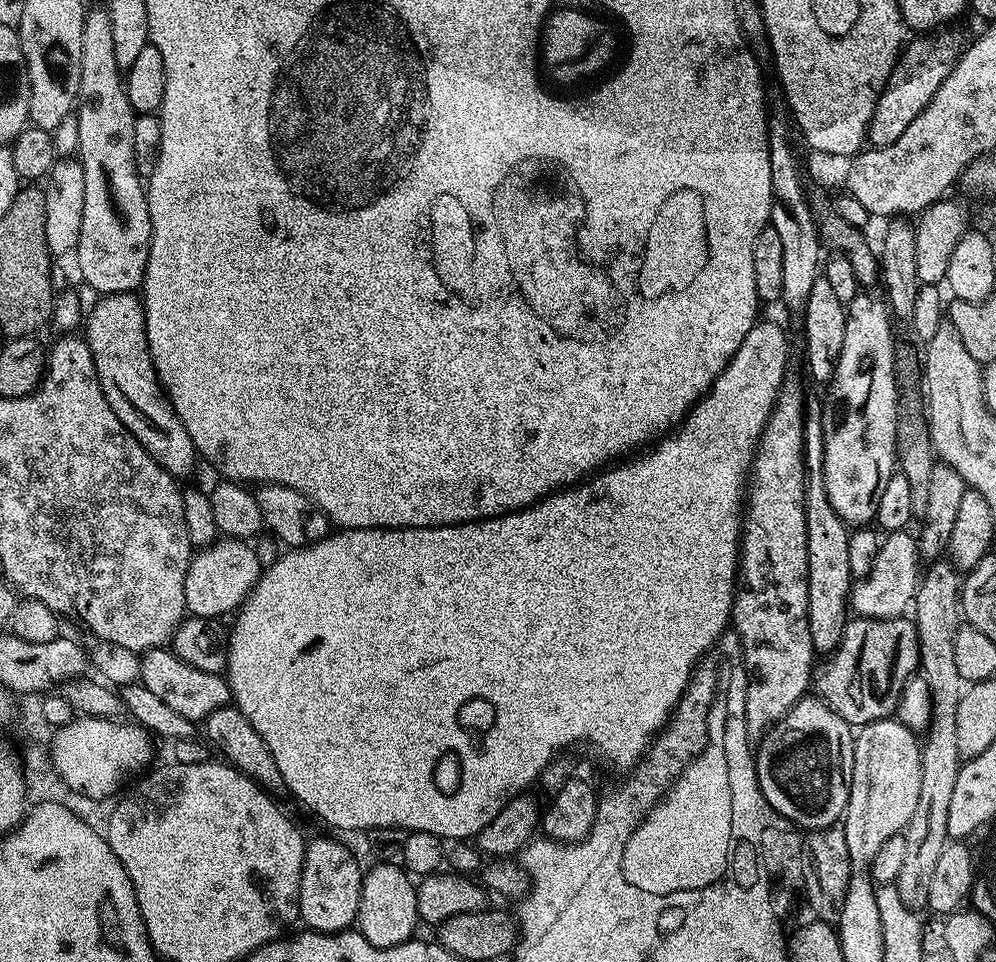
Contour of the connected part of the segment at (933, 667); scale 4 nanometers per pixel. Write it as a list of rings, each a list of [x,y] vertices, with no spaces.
[[[941,558],[929,563],[916,585],[914,623],[920,643],[920,668],[928,689],[932,692],[932,721],[923,735],[921,754],[922,784],[918,804],[903,833],[906,842],[906,858],[896,879],[896,889],[913,910],[928,906],[930,877],[938,867],[938,858],[950,842],[948,835],[948,811],[950,797],[954,794],[954,782],[958,782],[962,757],[958,750],[955,719],[958,718],[958,702],[966,691],[965,681],[960,679],[958,665],[954,662],[954,638],[962,623],[961,613],[962,576],[955,564]]]

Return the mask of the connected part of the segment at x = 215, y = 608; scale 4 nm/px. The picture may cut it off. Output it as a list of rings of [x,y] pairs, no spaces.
[[[220,538],[207,548],[199,549],[193,555],[190,566],[186,570],[185,609],[193,616],[200,616],[209,622],[215,616],[235,613],[244,599],[252,593],[252,588],[260,580],[262,563],[251,548],[251,543],[235,538]]]

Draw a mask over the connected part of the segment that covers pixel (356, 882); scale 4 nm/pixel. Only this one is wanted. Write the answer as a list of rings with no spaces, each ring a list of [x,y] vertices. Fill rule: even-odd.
[[[320,836],[317,840],[309,839],[304,850],[302,864],[302,882],[300,883],[300,915],[304,920],[303,927],[313,932],[342,932],[356,924],[358,906],[362,898],[364,872],[356,861],[356,856],[340,840],[331,840],[328,836]]]

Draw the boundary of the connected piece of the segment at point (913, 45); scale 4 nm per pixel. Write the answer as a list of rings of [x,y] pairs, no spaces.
[[[948,26],[941,27],[923,34],[916,34],[905,43],[900,59],[896,61],[894,70],[882,90],[882,94],[876,103],[876,109],[872,120],[868,123],[867,143],[874,148],[890,146],[901,136],[906,134],[906,126],[926,110],[930,98],[938,94],[938,86],[946,82],[946,74],[950,74],[952,67],[956,65],[956,59],[960,57],[962,43],[960,36]]]

